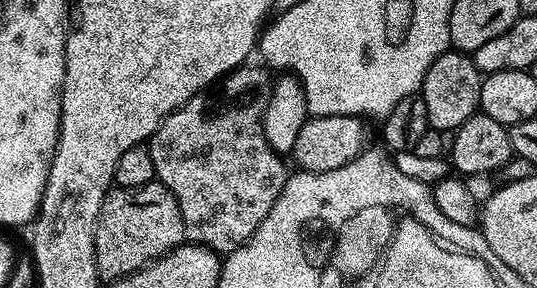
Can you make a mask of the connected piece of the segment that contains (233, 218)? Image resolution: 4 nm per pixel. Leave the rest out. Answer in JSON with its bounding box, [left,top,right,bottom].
[148,66,288,254]

